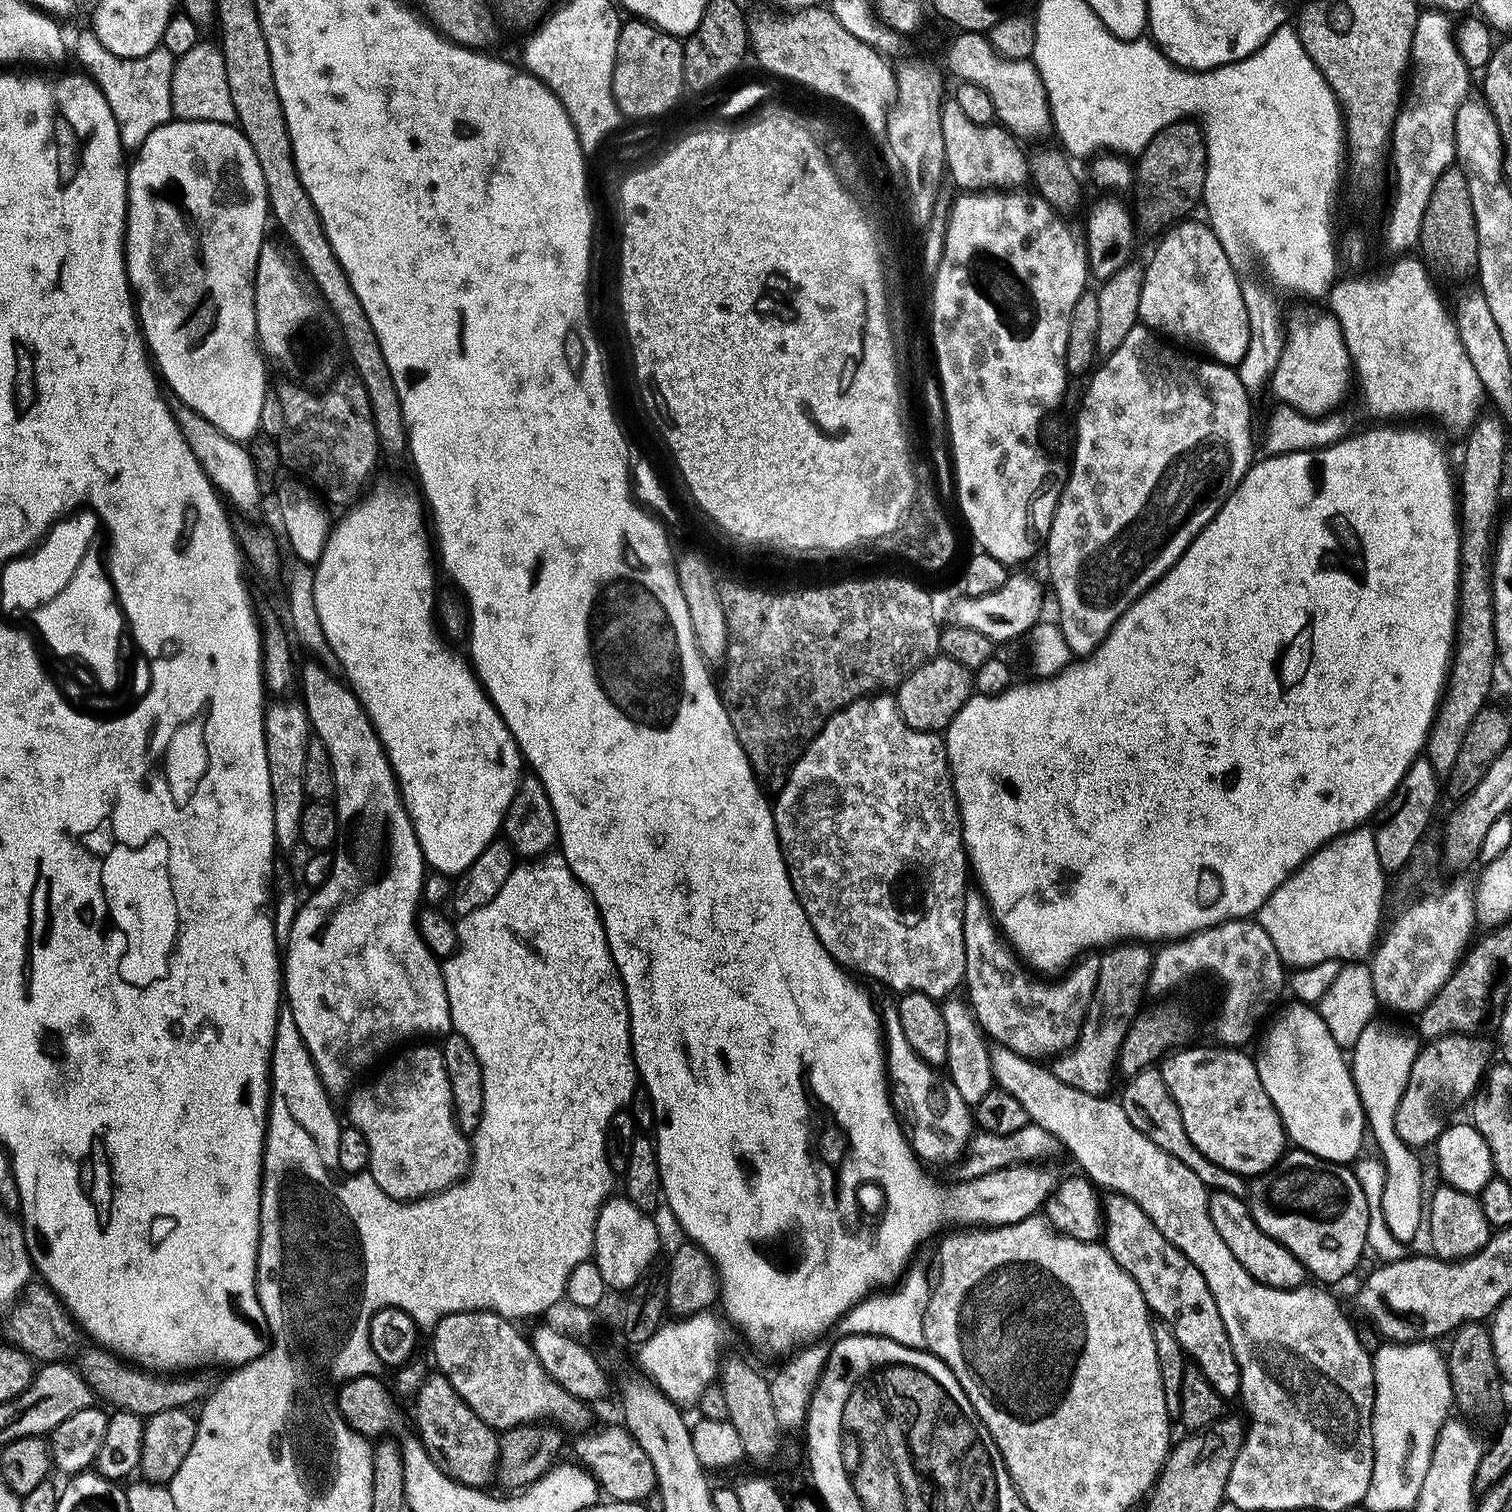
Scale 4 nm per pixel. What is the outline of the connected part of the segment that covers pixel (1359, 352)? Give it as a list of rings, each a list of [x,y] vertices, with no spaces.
[[[1404,254],[1399,257],[1400,260],[1385,276],[1368,276],[1365,280],[1344,280],[1333,283],[1326,299],[1330,307],[1331,315],[1336,317],[1340,323],[1340,329],[1344,335],[1344,341],[1348,347],[1348,353],[1352,359],[1352,370],[1354,373],[1355,387],[1360,387],[1360,400],[1364,403],[1364,408],[1376,418],[1396,418],[1392,416],[1412,416],[1415,412],[1429,412],[1432,416],[1437,416],[1446,427],[1452,432],[1467,433],[1468,429],[1476,422],[1477,416],[1481,415],[1483,404],[1486,404],[1484,387],[1478,378],[1478,373],[1474,370],[1474,365],[1470,363],[1470,357],[1466,355],[1466,346],[1462,346],[1462,338],[1456,329],[1456,321],[1444,309],[1444,304],[1440,301],[1440,296],[1436,293],[1436,288],[1432,285],[1432,280],[1428,277],[1428,272],[1424,269],[1425,261],[1423,259],[1415,260],[1412,254]]]

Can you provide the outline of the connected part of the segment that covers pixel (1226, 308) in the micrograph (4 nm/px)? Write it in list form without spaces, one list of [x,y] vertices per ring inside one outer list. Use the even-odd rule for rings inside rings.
[[[1190,219],[1173,223],[1168,228],[1169,232],[1161,238],[1160,245],[1153,250],[1148,264],[1143,265],[1142,298],[1138,298],[1139,323],[1181,345],[1193,344],[1201,348],[1196,350],[1217,364],[1238,366],[1242,358],[1246,358],[1246,346],[1250,346],[1250,318],[1246,318],[1246,302],[1240,289],[1241,277],[1233,268],[1222,242],[1218,242],[1214,230],[1203,219]]]

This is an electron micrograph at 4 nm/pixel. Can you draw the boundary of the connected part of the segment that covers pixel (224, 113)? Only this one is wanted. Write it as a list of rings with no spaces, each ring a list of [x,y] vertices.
[[[205,42],[196,43],[186,54],[175,59],[170,86],[172,115],[186,121],[231,124],[236,111],[226,83],[225,58],[217,43]]]

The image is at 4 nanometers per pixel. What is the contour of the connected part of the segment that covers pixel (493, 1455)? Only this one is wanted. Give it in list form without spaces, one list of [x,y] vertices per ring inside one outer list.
[[[437,1372],[429,1373],[425,1377],[419,1394],[414,1398],[414,1404],[416,1404],[414,1412],[418,1426],[418,1429],[416,1429],[417,1435],[428,1450],[441,1459],[440,1465],[444,1472],[468,1487],[485,1487],[488,1477],[490,1480],[495,1475],[497,1460],[500,1457],[500,1442],[497,1431],[478,1419],[470,1410],[470,1406],[454,1390],[449,1380]]]

